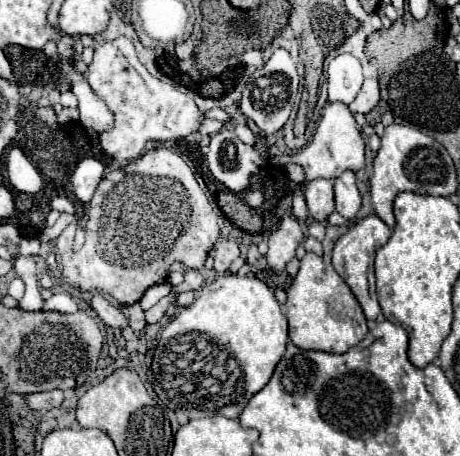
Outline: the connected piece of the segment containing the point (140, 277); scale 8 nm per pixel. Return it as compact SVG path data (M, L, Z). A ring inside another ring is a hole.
M161 144L157 147L159 146L165 146L171 150L166 150L166 148L146 150L140 158L136 158L138 160L131 161L119 161L110 157L110 163L105 166L105 173L113 168L124 168L108 172L102 178L102 182L98 184L94 198L86 206L86 216L88 216L86 242L78 252L68 250L66 242L62 242L62 240L66 240L66 230L60 234L56 248L60 252L62 278L72 288L86 290L86 292L98 290L102 294L110 294L114 300L118 300L118 304L128 306L128 304L138 302L150 286L164 284L168 278L170 266L174 262L182 262L182 264L194 268L200 264L200 260L198 260L200 252L202 252L202 260L204 260L204 256L207 258L209 255L209 252L206 255L206 244L208 244L208 248L212 248L214 242L217 242L223 222L211 205L204 181L195 167L192 172L190 166L178 154L172 152L172 150L180 152L176 146Z

